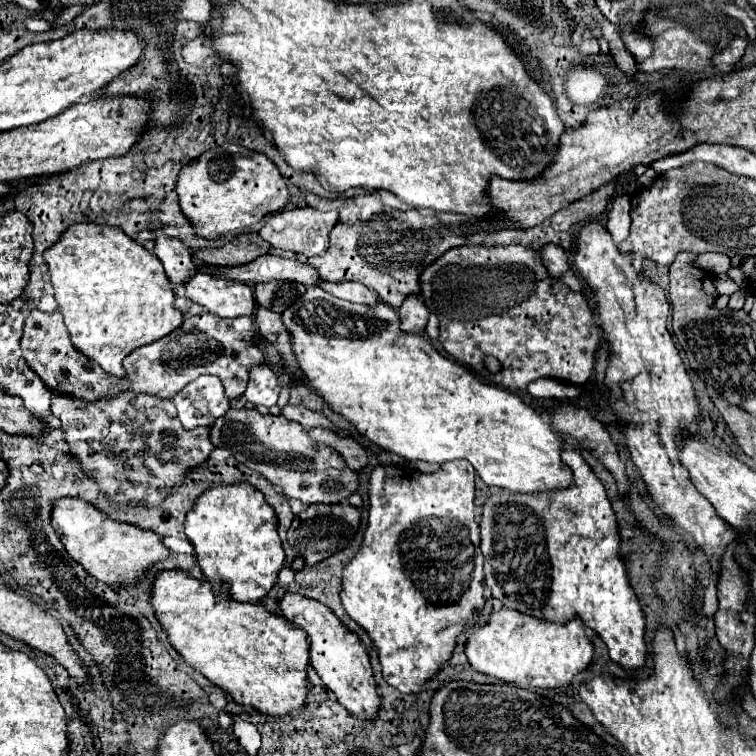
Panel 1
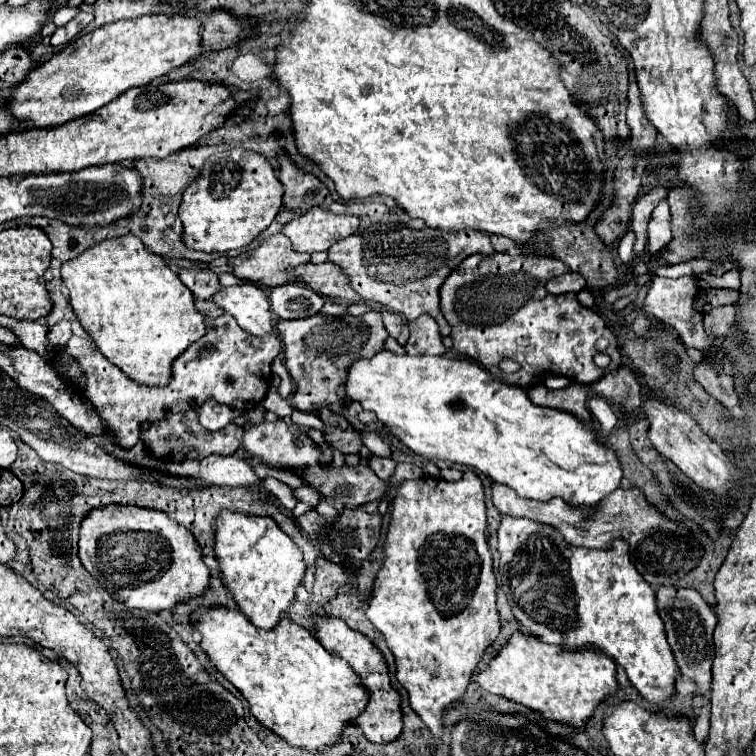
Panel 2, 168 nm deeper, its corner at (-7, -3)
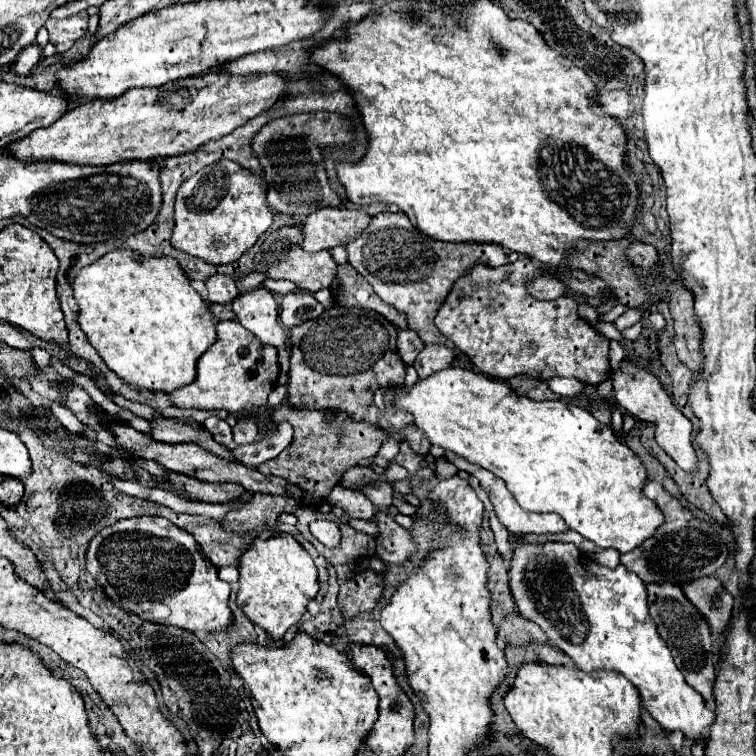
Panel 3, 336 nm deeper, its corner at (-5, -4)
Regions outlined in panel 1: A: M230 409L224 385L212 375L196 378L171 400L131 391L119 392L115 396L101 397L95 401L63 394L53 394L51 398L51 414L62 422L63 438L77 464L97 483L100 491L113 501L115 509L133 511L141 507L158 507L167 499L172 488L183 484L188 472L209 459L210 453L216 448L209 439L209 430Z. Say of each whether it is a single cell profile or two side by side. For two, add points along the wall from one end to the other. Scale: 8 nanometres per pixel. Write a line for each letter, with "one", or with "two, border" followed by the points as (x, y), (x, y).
A: two, border (171, 400), (176, 409), (177, 418), (187, 429), (199, 426), (210, 427)

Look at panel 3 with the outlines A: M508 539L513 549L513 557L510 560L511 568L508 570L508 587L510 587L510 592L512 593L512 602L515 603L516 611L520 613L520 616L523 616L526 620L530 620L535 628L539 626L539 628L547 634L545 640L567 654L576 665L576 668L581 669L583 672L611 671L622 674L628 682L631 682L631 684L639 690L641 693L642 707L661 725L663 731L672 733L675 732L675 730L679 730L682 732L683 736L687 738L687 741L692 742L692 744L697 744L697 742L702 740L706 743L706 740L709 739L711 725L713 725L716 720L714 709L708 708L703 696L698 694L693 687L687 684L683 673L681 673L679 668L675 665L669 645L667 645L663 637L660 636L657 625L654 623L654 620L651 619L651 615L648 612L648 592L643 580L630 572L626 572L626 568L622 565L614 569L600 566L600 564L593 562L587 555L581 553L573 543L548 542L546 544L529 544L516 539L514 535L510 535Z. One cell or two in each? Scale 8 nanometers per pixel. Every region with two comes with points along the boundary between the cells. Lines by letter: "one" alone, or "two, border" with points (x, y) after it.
A: one

